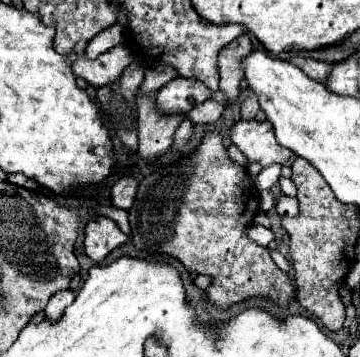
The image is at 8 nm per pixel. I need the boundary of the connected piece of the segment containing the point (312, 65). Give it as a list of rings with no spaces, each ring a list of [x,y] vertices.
[[[292,57],[290,61],[292,61],[292,65],[300,67],[310,79],[324,83],[324,79],[328,77],[328,71],[330,71],[328,63],[322,63],[322,61],[316,61],[316,59],[306,59],[306,57]]]

